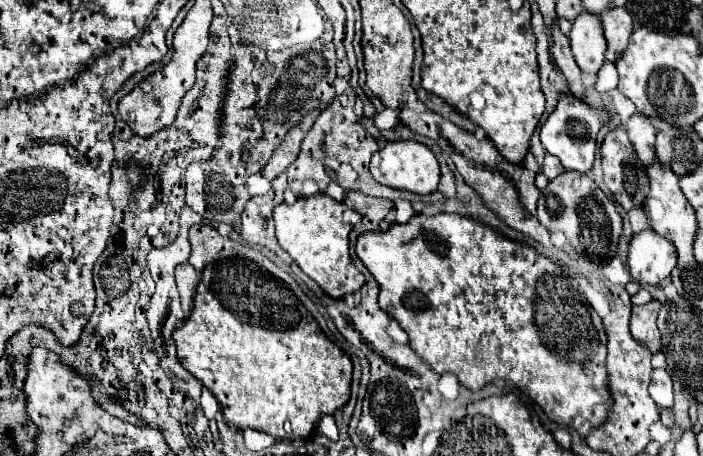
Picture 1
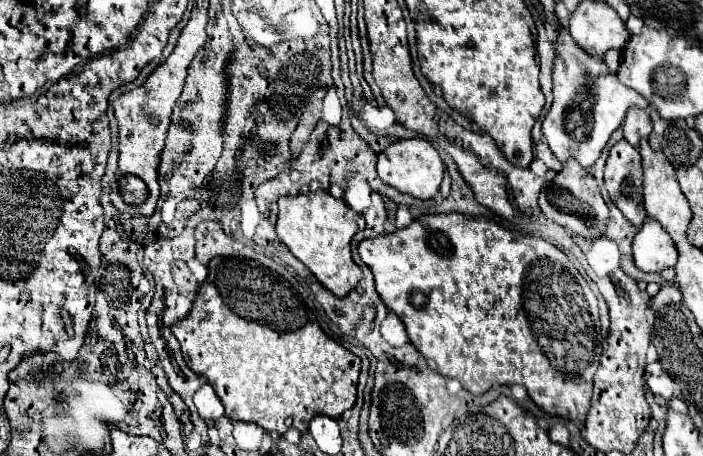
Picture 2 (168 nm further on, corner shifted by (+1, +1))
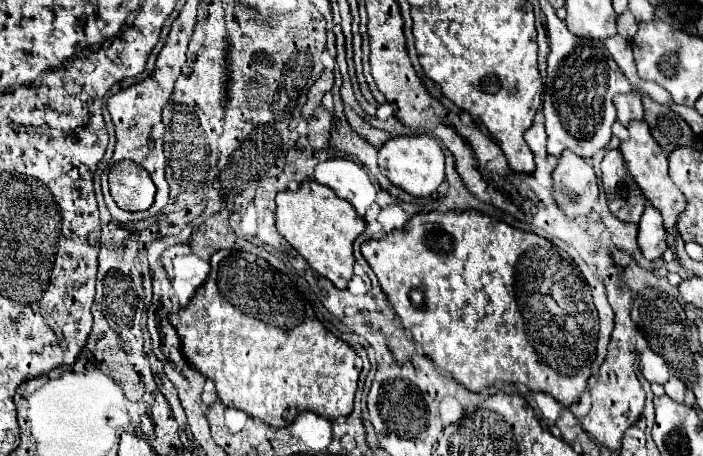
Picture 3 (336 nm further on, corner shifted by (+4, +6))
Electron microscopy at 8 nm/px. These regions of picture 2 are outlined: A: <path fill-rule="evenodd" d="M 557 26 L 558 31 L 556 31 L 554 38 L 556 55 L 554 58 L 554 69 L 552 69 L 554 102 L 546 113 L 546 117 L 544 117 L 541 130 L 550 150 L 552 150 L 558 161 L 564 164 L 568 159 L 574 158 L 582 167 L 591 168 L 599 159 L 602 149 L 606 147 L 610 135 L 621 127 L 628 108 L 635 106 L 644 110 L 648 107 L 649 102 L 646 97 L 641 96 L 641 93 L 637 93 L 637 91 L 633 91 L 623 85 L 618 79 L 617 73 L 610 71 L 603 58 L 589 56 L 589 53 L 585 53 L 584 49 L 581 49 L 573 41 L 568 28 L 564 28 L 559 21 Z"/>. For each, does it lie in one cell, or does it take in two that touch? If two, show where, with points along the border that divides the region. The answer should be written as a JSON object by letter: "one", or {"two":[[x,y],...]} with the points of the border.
{"A":"one"}

